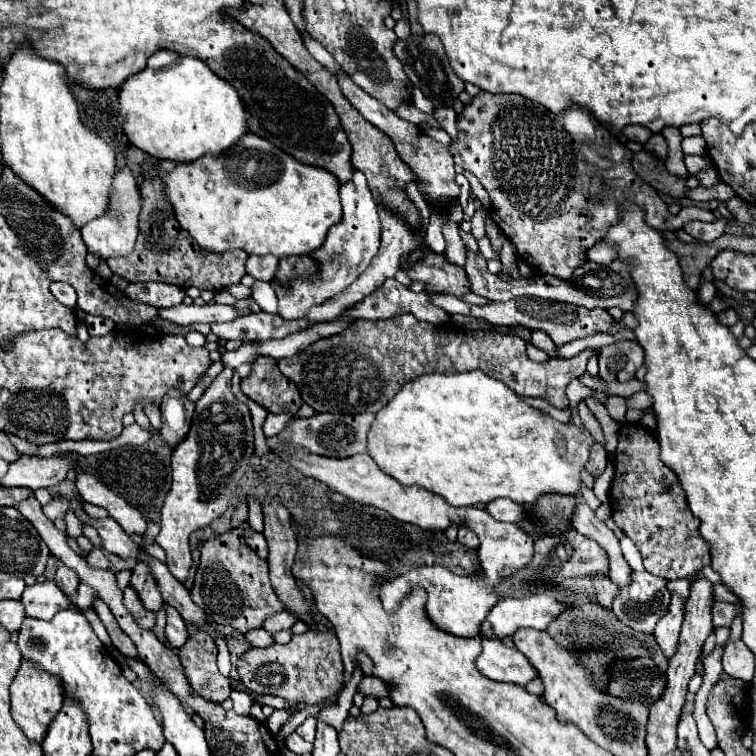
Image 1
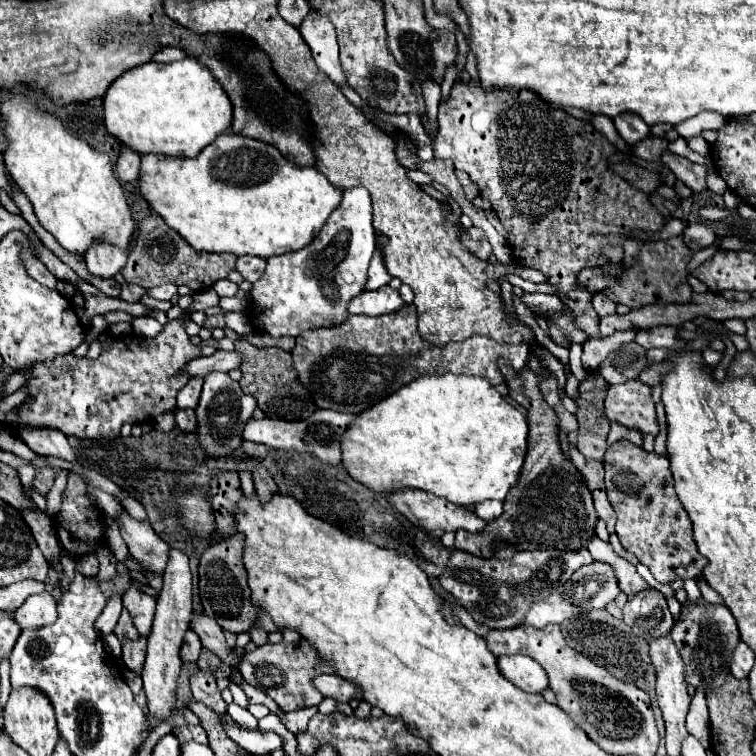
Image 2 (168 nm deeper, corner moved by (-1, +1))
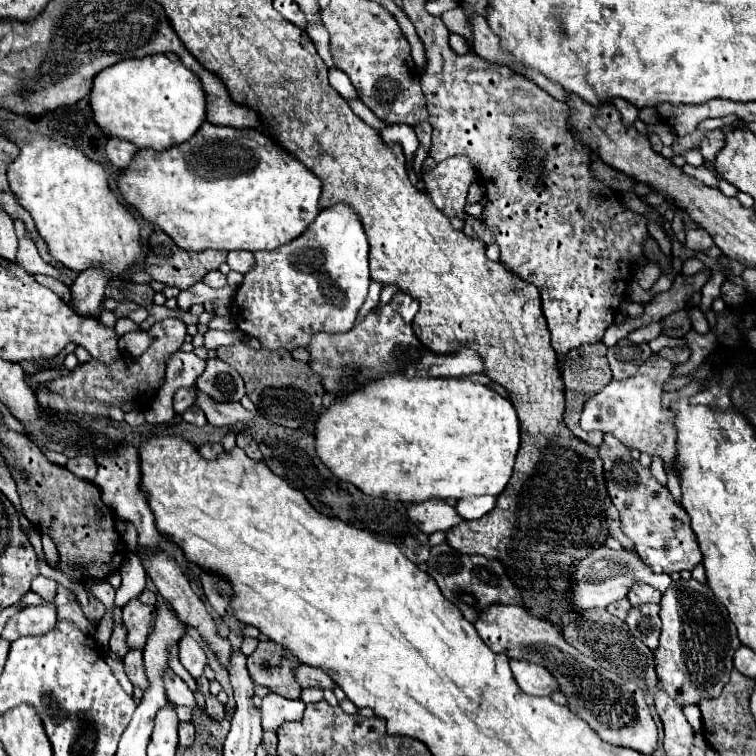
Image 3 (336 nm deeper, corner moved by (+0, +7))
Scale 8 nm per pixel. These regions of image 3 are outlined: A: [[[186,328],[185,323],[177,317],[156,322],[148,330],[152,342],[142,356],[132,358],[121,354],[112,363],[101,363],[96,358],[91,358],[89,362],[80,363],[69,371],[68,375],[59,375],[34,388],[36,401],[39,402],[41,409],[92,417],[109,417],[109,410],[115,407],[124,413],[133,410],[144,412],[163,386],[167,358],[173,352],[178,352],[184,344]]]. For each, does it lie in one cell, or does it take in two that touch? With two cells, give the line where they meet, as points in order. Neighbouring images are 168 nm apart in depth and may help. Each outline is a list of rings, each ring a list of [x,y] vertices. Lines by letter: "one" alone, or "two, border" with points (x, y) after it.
A: one

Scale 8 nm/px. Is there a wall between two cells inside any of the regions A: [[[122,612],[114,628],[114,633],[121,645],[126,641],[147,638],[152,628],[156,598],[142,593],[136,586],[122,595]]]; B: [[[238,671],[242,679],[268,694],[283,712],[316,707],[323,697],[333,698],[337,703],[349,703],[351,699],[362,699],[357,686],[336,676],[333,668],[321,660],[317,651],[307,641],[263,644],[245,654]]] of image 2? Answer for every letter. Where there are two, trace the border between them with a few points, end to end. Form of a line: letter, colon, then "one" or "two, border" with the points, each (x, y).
A: two, border (123, 609), (128, 612), (132, 625), (139, 636)
B: two, border (334, 673), (321, 673), (311, 681), (312, 685), (323, 696)

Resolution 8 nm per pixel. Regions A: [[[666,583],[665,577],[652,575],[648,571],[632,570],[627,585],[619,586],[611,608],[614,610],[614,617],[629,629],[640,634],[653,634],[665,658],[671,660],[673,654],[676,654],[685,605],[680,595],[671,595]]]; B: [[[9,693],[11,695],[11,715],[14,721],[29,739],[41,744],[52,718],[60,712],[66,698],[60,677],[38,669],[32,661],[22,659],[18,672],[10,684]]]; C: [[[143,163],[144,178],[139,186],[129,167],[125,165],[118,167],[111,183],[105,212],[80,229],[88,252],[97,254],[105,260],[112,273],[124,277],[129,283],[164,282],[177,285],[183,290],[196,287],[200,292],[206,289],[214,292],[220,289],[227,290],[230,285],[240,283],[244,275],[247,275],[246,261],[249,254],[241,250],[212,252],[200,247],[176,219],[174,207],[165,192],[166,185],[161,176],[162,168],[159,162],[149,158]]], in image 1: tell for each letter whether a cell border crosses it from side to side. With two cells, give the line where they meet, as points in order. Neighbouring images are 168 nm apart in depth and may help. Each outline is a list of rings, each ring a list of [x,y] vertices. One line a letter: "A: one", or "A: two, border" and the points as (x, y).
A: two, border (671, 595), (666, 612), (657, 621), (652, 631), (653, 633)
B: one
C: two, border (139, 186), (140, 210), (134, 246), (127, 254), (110, 256), (105, 260)

